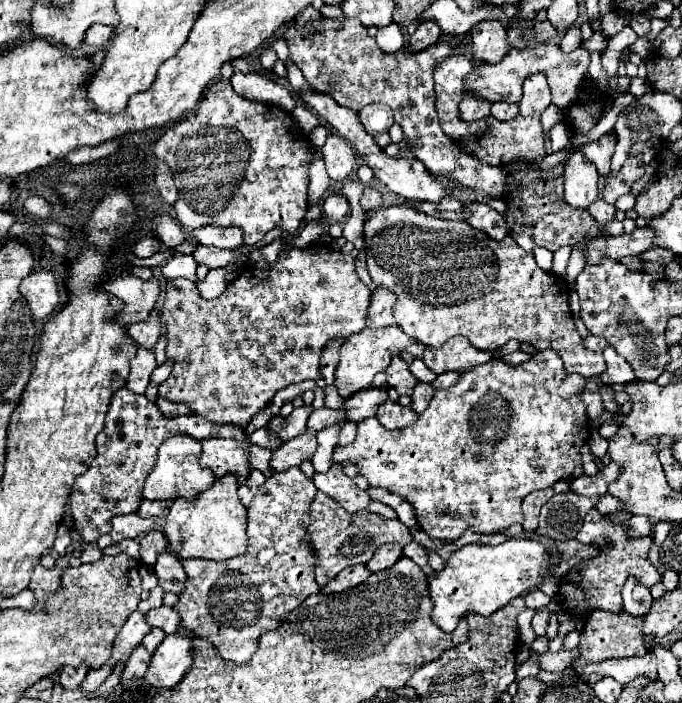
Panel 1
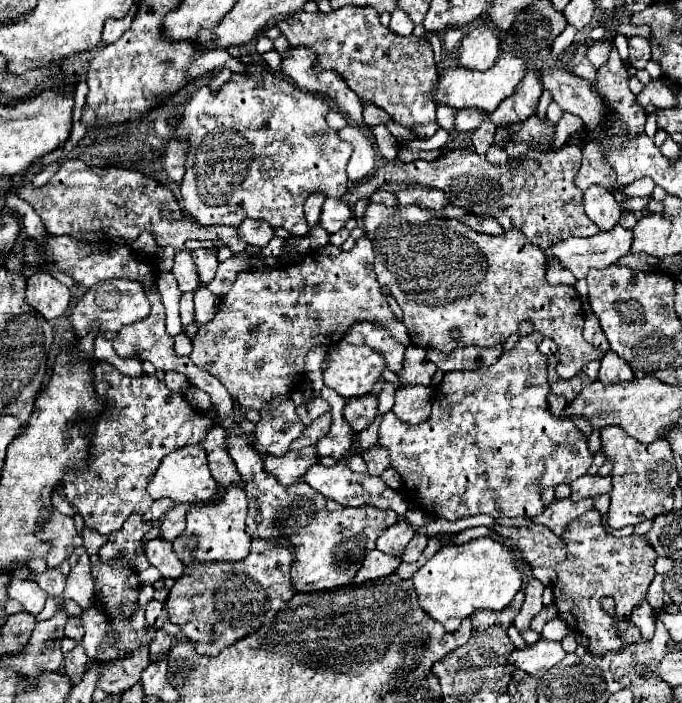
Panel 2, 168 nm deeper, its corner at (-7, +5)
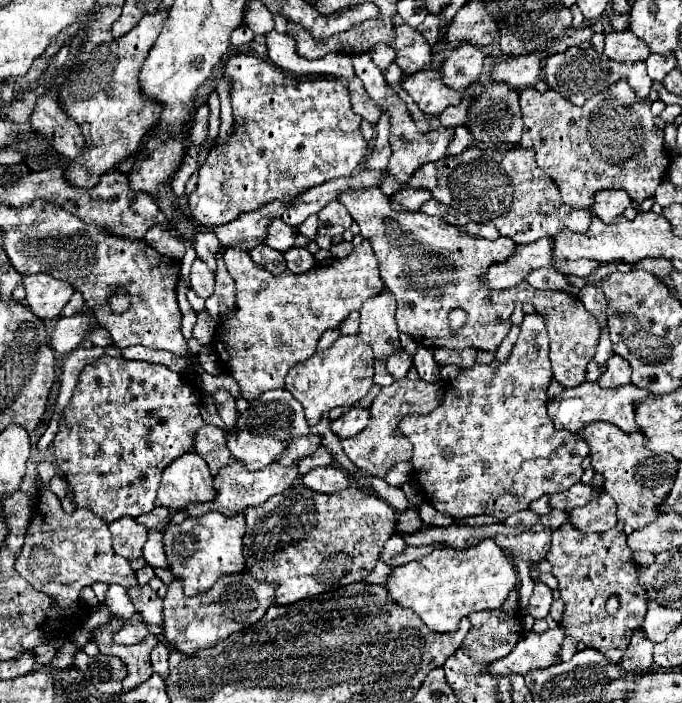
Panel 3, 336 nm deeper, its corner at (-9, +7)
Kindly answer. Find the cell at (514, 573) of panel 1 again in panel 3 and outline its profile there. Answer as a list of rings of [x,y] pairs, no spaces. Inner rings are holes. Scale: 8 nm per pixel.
[[[485,538],[467,550],[437,548],[417,562],[393,568],[393,574],[385,582],[391,600],[413,608],[433,632],[455,632],[459,620],[469,612],[501,608],[515,586],[517,570],[493,538]]]

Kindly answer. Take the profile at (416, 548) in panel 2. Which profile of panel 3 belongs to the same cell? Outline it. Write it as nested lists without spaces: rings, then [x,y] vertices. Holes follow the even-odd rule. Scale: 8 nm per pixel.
[[[393,534],[393,536],[385,542],[385,548],[383,548],[383,552],[381,552],[381,560],[383,560],[383,562],[389,562],[393,556],[397,556],[397,554],[405,552],[407,548],[409,548],[409,546],[405,544],[403,536]]]

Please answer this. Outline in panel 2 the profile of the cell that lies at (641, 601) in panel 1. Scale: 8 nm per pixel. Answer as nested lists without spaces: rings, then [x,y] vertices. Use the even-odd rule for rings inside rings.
[[[643,602],[643,606],[637,606],[631,614],[631,622],[639,628],[643,638],[651,638],[651,634],[655,632],[655,618],[653,618],[653,608],[649,606],[649,602]]]

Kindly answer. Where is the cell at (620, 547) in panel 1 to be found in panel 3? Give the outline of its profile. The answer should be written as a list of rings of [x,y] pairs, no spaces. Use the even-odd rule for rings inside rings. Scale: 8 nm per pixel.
[[[567,522],[553,532],[547,560],[553,566],[553,576],[559,582],[561,600],[565,602],[561,626],[567,636],[599,650],[609,662],[617,664],[627,650],[631,632],[643,624],[647,608],[647,590],[639,584],[639,564],[633,560],[625,534],[617,532],[617,528],[599,534],[583,534]],[[609,596],[619,596],[621,602],[615,616],[605,612],[605,600]]]

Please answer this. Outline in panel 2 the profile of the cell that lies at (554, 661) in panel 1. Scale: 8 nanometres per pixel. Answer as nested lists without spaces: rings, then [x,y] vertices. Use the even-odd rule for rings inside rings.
[[[539,638],[535,644],[527,644],[523,650],[515,648],[511,652],[509,662],[515,668],[519,668],[535,678],[541,678],[547,670],[551,670],[563,658],[565,658],[565,652],[559,650],[559,642]]]

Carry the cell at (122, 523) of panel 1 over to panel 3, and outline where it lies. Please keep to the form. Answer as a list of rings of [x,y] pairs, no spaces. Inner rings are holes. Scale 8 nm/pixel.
[[[123,516],[109,524],[109,532],[113,534],[113,550],[115,554],[129,560],[133,570],[143,568],[147,562],[141,554],[141,548],[147,540],[147,528],[141,526],[135,518]]]

